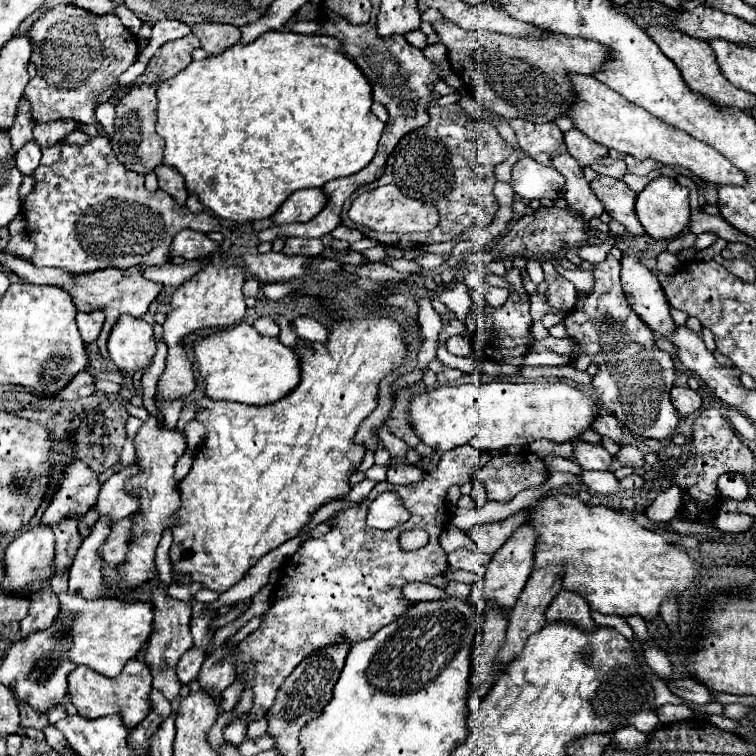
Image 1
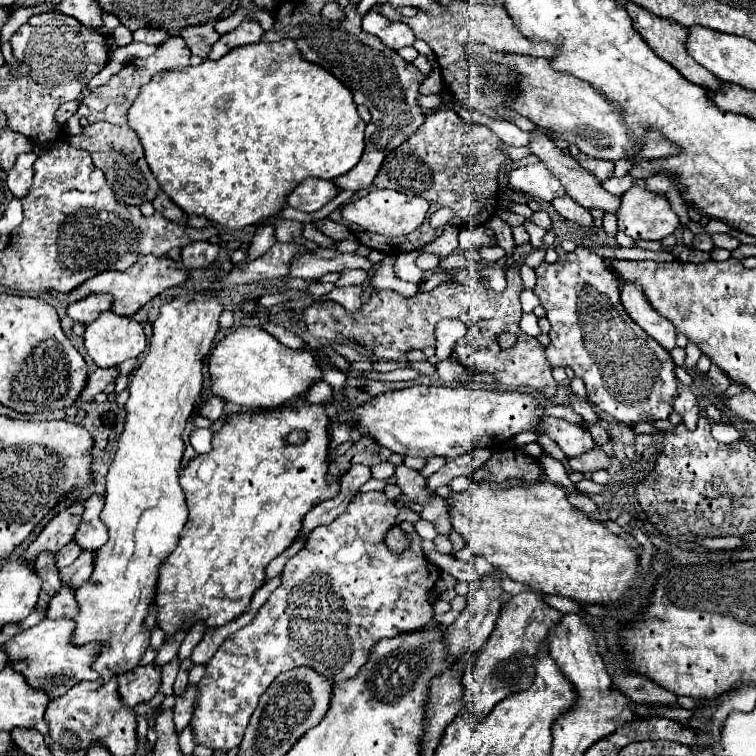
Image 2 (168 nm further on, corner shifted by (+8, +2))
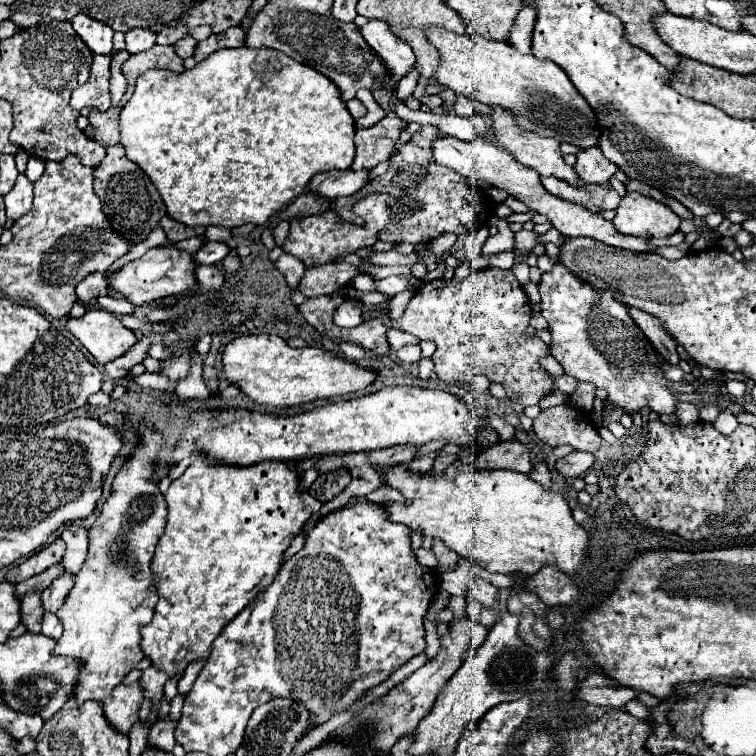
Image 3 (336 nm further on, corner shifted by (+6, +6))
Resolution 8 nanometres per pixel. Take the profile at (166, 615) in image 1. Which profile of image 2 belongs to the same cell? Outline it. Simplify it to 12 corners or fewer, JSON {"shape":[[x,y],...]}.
{"shape":[[136,666],[118,676],[128,706],[148,702],[160,688],[160,666]]}

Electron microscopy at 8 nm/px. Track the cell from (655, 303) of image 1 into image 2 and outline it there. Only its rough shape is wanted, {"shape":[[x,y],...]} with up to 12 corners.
{"shape":[[624,282],[628,316],[662,348],[672,350],[676,328],[660,316],[638,282]]}

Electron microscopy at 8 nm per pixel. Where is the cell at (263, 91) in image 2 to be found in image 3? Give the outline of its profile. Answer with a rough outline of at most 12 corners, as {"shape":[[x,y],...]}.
{"shape":[[272,48],[148,70],[120,144],[172,220],[350,168],[338,88]]}

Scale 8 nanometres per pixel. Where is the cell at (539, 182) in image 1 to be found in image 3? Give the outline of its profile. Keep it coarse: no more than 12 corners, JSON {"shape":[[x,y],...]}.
{"shape":[[542,176],[544,188],[590,212],[614,210],[618,192],[606,184],[572,186]]}

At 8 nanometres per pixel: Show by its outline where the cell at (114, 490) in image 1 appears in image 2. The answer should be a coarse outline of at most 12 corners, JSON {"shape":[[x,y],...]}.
{"shape":[[92,494],[76,532],[84,550],[98,550],[108,540],[100,520],[104,496]]}

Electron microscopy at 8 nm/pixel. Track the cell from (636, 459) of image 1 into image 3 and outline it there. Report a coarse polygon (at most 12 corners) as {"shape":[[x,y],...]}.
{"shape":[[572,452],[556,462],[564,478],[578,478],[594,464],[590,452]]}

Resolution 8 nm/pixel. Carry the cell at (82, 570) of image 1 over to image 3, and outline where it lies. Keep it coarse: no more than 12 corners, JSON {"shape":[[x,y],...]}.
{"shape":[[44,614],[40,634],[58,640],[62,626],[54,614]]}

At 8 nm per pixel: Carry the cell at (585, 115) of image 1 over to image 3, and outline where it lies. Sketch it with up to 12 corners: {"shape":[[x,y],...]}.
{"shape":[[438,26],[438,84],[524,130],[598,144],[594,112],[554,62]]}

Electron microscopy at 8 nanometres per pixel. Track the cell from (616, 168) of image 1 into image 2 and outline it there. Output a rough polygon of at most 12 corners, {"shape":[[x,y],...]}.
{"shape":[[634,176],[624,178],[606,178],[602,188],[622,196],[642,180],[636,180]]}

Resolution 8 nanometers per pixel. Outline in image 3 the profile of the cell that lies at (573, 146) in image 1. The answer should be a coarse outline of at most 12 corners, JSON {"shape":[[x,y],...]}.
{"shape":[[596,146],[578,154],[584,182],[604,184],[618,168]]}

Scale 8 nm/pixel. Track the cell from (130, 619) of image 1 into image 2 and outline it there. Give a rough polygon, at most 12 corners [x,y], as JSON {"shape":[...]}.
{"shape":[[44,618],[4,644],[8,662],[62,696],[102,644],[74,642],[76,622]]}

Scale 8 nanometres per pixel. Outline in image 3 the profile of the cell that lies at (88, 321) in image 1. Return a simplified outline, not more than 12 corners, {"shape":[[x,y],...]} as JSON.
{"shape":[[102,272],[88,274],[78,286],[76,296],[82,304],[94,304],[106,296]]}

